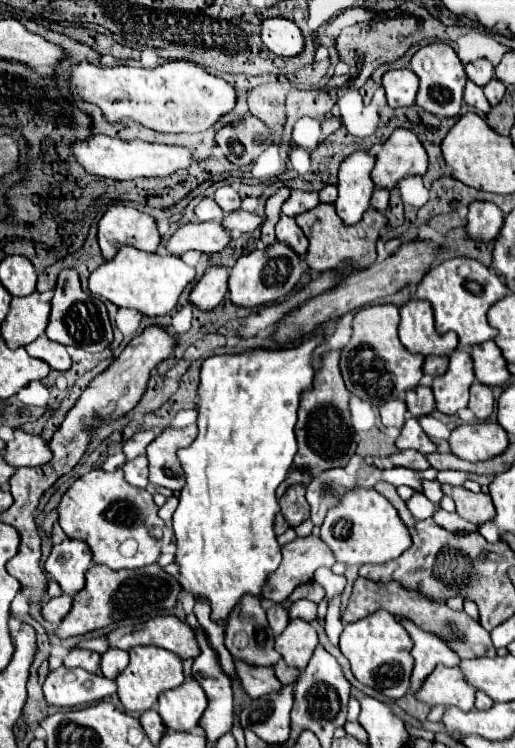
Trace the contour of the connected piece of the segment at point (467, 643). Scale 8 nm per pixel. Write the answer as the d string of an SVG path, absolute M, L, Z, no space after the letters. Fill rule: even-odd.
M358 577L354 583L354 591L350 595L348 607L342 611L340 621L342 623L354 623L360 617L366 617L378 609L386 609L396 617L408 619L414 625L418 625L420 629L434 633L436 637L444 639L444 643L448 643L448 647L452 647L456 651L456 655L460 659L476 659L476 657L496 657L496 649L490 641L490 633L470 615L466 615L464 611L454 611L450 609L446 603L436 603L434 599L428 599L426 595L418 593L418 601L416 601L416 591L402 587L400 583L392 581L392 583L376 583L372 579L364 579Z

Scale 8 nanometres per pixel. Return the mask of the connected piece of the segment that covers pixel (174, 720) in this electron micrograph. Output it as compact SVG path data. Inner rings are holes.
M196 681L182 683L158 697L158 713L172 731L192 731L206 709L206 695Z

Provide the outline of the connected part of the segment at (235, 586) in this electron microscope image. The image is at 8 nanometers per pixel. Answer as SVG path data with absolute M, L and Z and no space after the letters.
M310 337L306 341L302 341L298 347L294 349L278 349L278 351L268 351L268 349L256 349L256 351L248 351L242 355L214 355L210 359L204 361L202 365L202 373L200 373L200 387L198 387L198 395L200 395L200 431L198 437L194 439L192 445L188 445L186 449L178 451L178 459L184 467L186 473L186 487L180 493L180 505L174 511L174 537L176 537L176 555L174 555L174 563L180 565L180 585L186 593L190 593L196 599L206 599L210 603L210 617L214 623L224 623L228 621L230 613L234 611L234 607L240 603L240 599L244 595L254 595L258 597L262 593L262 587L266 585L266 579L272 571L278 569L280 565L280 545L276 541L276 533L274 533L274 519L276 513L280 511L278 507L278 499L276 499L276 489L278 485L286 479L288 469L292 465L292 459L296 455L296 437L294 437L294 425L296 425L296 411L300 405L300 393L308 391L312 387L312 379L314 379L314 367L312 367L312 355L314 349L318 347L318 343L322 341L322 337Z

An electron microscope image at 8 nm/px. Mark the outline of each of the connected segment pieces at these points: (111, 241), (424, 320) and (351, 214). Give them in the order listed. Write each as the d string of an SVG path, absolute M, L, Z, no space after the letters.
M128 205L110 207L98 223L98 243L104 259L114 259L116 245L136 247L146 253L156 253L160 233L156 221Z
M410 299L400 307L402 321L398 325L398 335L402 345L410 353L420 355L450 355L458 345L456 333L440 335L434 327L432 309L426 299Z
M366 151L352 153L340 165L338 199L334 201L334 207L344 225L356 225L370 207L370 197L374 191L370 179L372 167L374 157Z

